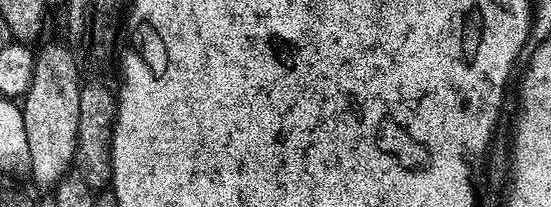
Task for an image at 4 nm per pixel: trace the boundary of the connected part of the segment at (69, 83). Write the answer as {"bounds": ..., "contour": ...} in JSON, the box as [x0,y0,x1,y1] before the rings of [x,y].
{"bounds":[22,42,82,189],"contour":[[[63,42],[46,44],[41,51],[37,50],[35,52],[35,57],[34,77],[30,81],[30,89],[22,97],[22,110],[24,113],[24,124],[26,125],[26,145],[30,145],[30,157],[32,158],[30,175],[31,178],[36,178],[37,181],[44,186],[44,189],[48,189],[60,182],[60,180],[69,172],[67,171],[68,166],[71,168],[76,158],[76,137],[78,135],[78,101],[80,100],[80,89],[82,86],[82,78],[80,79],[82,68],[75,64],[75,59],[72,56],[71,49]]]}

